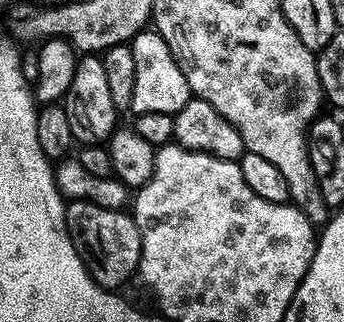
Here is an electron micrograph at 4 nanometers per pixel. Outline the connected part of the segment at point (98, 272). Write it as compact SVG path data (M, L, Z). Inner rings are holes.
M70 201L65 208L65 223L79 256L89 269L89 275L103 289L116 291L121 288L117 286L123 285L132 274L134 277L138 273L141 265L141 230L128 213L99 208L90 202ZM94 208L95 214L93 214Z

